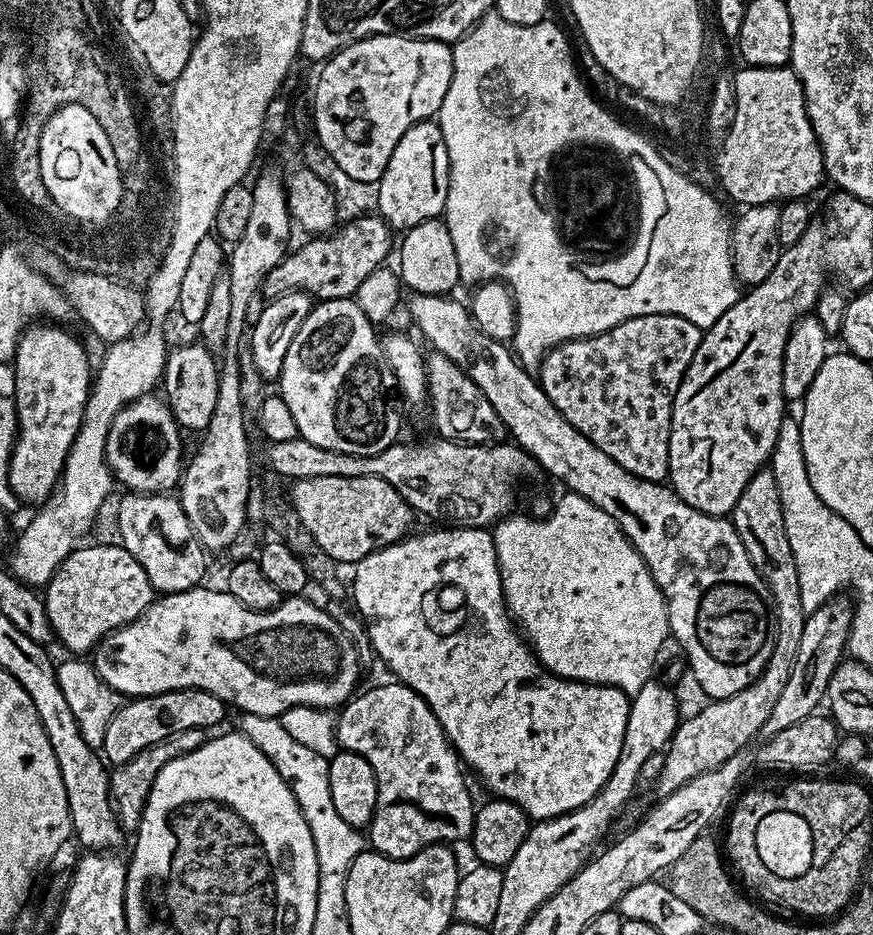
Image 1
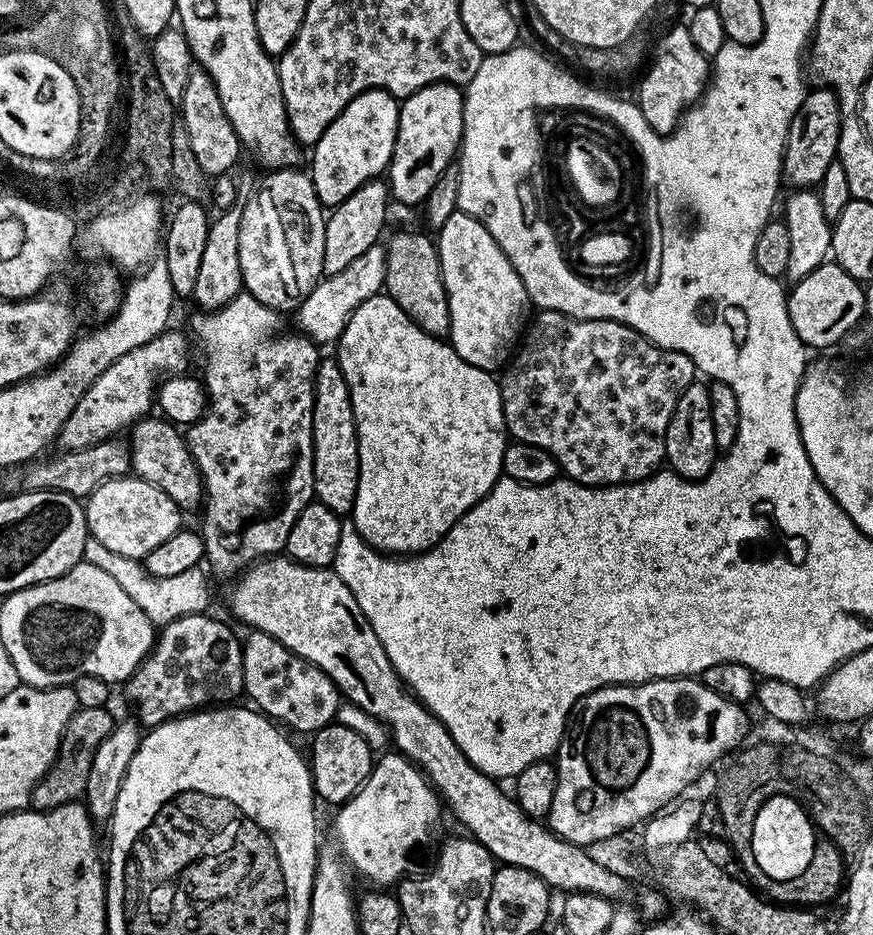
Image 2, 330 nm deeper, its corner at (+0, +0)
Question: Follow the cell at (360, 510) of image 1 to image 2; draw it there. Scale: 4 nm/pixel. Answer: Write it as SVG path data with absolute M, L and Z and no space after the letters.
M145 418L136 421L131 429L130 455L132 457L131 471L139 479L158 486L185 513L201 507L204 499L204 483L196 465L196 459L190 454L187 439L181 429L167 418L152 420Z

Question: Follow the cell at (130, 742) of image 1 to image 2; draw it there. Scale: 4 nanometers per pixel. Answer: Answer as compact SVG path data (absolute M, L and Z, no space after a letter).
M211 614L184 616L163 625L159 629L155 644L148 657L140 663L136 673L123 685L130 703L136 707L135 719L145 729L157 728L167 720L177 716L186 716L212 706L228 706L242 696L244 692L244 650L241 637L232 633L228 624L215 620Z

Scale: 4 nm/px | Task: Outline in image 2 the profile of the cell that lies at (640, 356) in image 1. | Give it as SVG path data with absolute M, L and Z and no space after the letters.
M561 312L539 313L536 321L527 325L522 336L522 343L515 349L514 359L503 369L499 377L500 397L504 411L504 426L507 435L513 441L522 444L533 444L546 450L556 459L559 471L569 480L593 486L611 486L614 484L633 484L652 476L665 463L664 439L670 426L670 418L674 414L674 406L678 406L678 398L697 379L698 373L694 362L686 354L673 348L659 348L653 340L648 340L640 332L634 331L617 320L578 320L575 316L564 316Z

